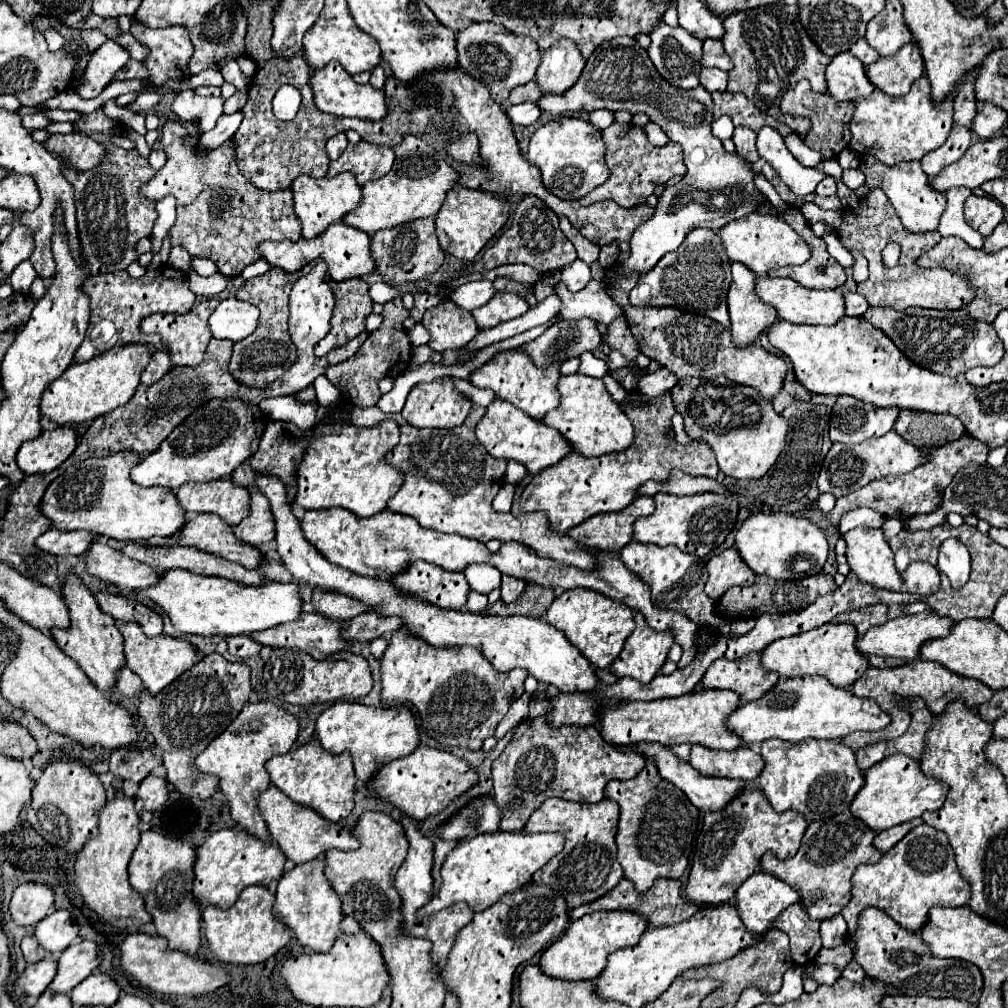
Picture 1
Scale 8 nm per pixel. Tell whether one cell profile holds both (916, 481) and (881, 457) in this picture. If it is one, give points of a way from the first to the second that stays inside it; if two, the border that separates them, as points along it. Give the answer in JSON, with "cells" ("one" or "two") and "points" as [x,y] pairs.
{"cells":"two","points":[[836,500],[864,488],[872,481],[881,479],[883,476],[912,472],[916,467],[929,461],[930,451]]}

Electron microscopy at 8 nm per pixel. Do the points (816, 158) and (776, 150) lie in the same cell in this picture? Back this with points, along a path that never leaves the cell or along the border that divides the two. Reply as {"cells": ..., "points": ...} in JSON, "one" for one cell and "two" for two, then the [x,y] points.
{"cells":"two","points":[[785,138],[786,147],[788,147],[790,153],[792,153],[792,155],[794,155],[794,157],[804,167],[817,168]]}

